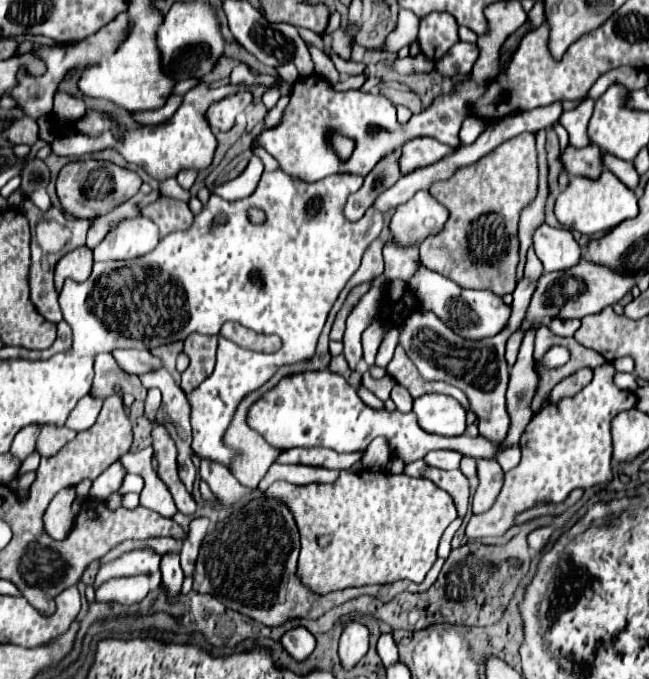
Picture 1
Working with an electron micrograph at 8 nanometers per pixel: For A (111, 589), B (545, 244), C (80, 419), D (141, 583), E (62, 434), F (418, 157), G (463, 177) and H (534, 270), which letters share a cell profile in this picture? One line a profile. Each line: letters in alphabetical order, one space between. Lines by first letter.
A D
B
C
E
F
G
H

